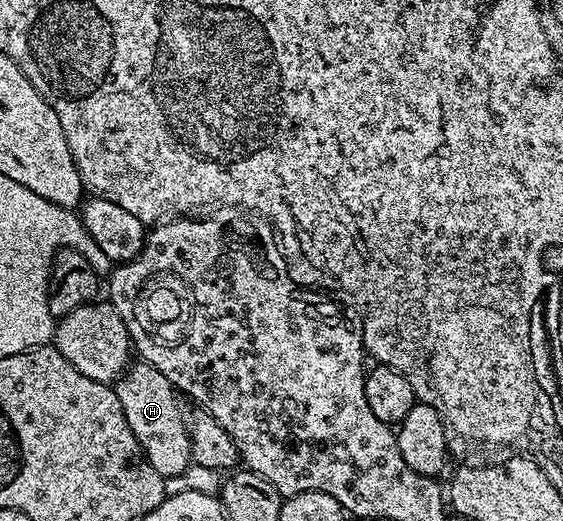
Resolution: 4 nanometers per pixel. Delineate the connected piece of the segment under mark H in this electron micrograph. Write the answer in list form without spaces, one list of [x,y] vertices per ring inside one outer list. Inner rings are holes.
[[[143,360],[130,364],[115,382],[117,398],[127,415],[127,427],[145,452],[147,463],[163,478],[179,475],[191,464],[192,443],[189,441],[187,417],[181,414],[179,394],[173,384],[154,365]]]

